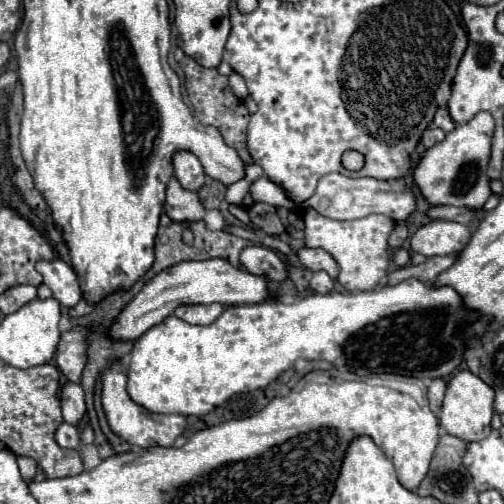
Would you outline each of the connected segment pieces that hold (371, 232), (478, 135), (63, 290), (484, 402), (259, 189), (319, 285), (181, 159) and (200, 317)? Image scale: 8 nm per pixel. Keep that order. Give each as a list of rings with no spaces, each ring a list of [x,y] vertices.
[[[301,213],[305,223],[305,247],[321,247],[329,251],[339,263],[339,283],[347,291],[375,289],[389,269],[389,245],[387,239],[395,227],[389,217],[367,217],[355,221],[335,221],[329,217],[315,217],[315,213]]]
[[[479,111],[471,121],[467,121],[465,125],[457,125],[445,137],[445,141],[423,155],[415,171],[415,183],[431,205],[457,205],[471,209],[483,207],[483,203],[491,197],[487,165],[491,157],[493,129],[495,123],[491,113]]]
[[[53,259],[53,261],[37,261],[35,263],[37,271],[43,275],[43,283],[51,287],[53,297],[65,305],[65,307],[75,307],[81,299],[81,287],[79,281],[73,273],[73,269],[63,261],[63,259]]]
[[[471,371],[455,373],[447,385],[443,407],[439,413],[441,427],[449,435],[455,435],[467,443],[483,439],[491,431],[489,423],[493,417],[493,397],[495,397],[495,391],[487,383],[483,383],[477,375],[473,375]]]
[[[261,177],[259,181],[255,181],[255,185],[251,185],[251,195],[253,195],[253,201],[263,201],[273,207],[297,209],[297,205],[291,199],[287,199],[283,189],[277,183],[273,183],[269,177]]]
[[[325,271],[313,273],[313,277],[311,277],[309,283],[311,283],[311,289],[317,291],[317,293],[331,293],[333,287],[335,287],[335,281]]]
[[[179,151],[173,157],[175,177],[187,191],[197,191],[205,183],[205,171],[199,163],[199,159],[189,151]]]
[[[181,305],[175,309],[175,317],[193,323],[193,325],[209,325],[223,313],[223,305]]]

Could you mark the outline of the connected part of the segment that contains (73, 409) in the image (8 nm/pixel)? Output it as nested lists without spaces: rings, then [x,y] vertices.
[[[67,381],[61,387],[61,409],[63,409],[63,419],[73,425],[77,425],[79,419],[85,415],[85,399],[79,383]]]

